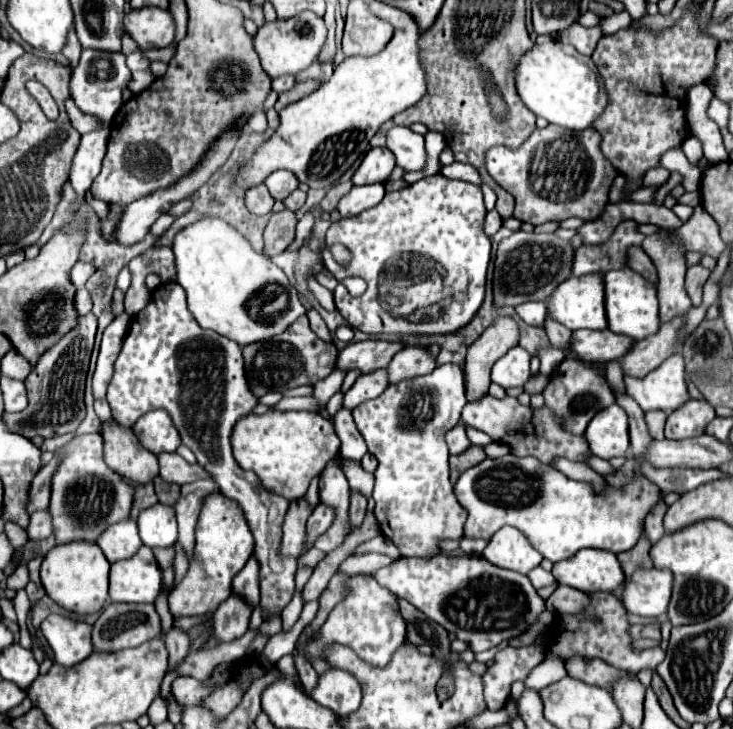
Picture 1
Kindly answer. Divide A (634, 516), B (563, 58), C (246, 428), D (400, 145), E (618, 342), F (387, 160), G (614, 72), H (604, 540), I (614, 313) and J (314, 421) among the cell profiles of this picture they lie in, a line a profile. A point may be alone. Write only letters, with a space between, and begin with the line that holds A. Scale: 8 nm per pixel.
A H
B
C J
D
E
F
G
I

